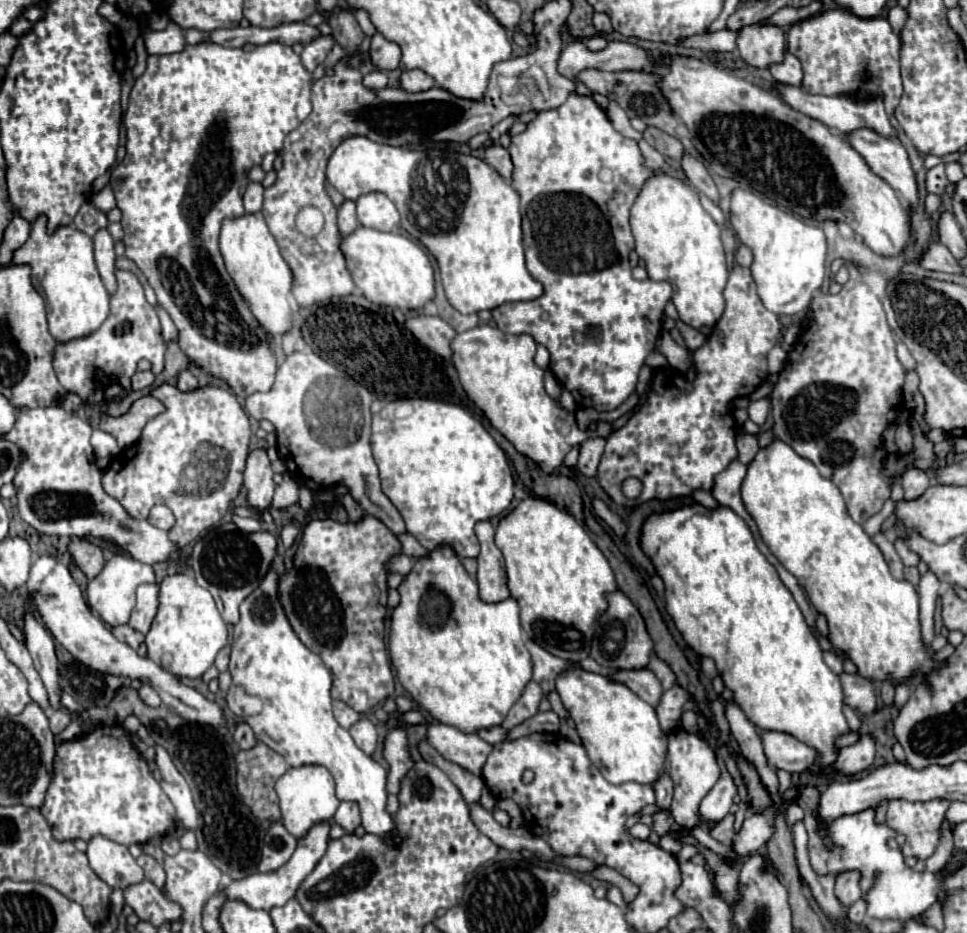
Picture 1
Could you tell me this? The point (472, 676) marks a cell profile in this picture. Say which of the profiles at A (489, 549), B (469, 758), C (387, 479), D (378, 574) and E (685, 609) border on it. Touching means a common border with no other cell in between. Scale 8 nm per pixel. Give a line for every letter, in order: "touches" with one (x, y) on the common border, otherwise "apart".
A: touches (483, 599)
B: touches (456, 727)
C: touches (447, 545)
D: touches (390, 662)
E: apart

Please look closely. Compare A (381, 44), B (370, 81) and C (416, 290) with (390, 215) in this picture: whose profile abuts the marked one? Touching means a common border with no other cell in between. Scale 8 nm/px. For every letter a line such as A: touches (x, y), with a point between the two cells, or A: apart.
A: apart
B: apart
C: touches (379, 229)

